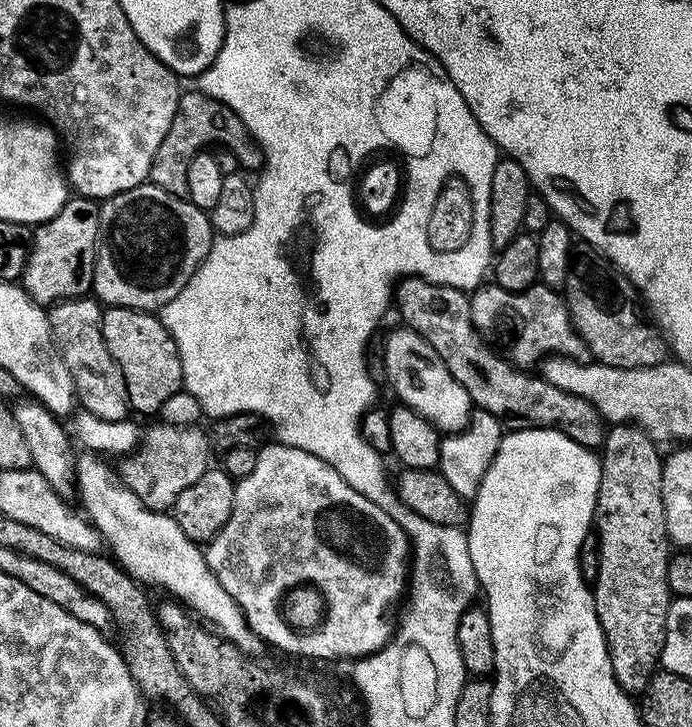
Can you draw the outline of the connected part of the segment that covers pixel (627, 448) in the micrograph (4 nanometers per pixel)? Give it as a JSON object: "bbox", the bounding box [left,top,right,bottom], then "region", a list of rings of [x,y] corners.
{"bbox":[592,424,674,694],"region":[[[612,424],[607,429],[602,445],[600,469],[602,478],[598,486],[598,502],[594,535],[600,541],[598,574],[592,588],[598,622],[606,638],[610,666],[618,686],[629,694],[642,694],[658,671],[660,655],[664,649],[666,614],[674,597],[668,588],[668,561],[670,541],[666,530],[666,510],[662,506],[662,470],[664,461],[657,441],[653,440],[639,424]]]}

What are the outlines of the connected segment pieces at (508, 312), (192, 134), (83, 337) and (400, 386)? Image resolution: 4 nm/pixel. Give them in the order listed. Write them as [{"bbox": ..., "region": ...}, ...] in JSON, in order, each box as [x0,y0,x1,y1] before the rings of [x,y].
[{"bbox":[470,282,585,369],"region":[[[488,282],[475,289],[470,299],[472,321],[476,327],[485,334],[493,332],[501,336],[508,343],[507,359],[518,368],[531,369],[531,364],[539,365],[551,355],[579,360],[585,351],[584,341],[572,324],[572,315],[568,313],[565,297],[555,288],[537,286],[524,292],[511,292],[495,282]]]},{"bbox":[148,90,264,197],"region":[[[193,90],[185,91],[178,102],[178,110],[174,110],[174,122],[170,122],[170,130],[166,130],[166,138],[158,145],[154,153],[154,162],[150,162],[148,180],[154,186],[166,190],[166,194],[187,197],[186,169],[190,166],[190,158],[194,154],[205,151],[208,144],[216,144],[220,148],[229,148],[240,162],[241,169],[263,169],[264,152],[260,143],[252,137],[248,127],[222,102],[210,98],[204,92]]]},{"bbox":[47,298,130,420],"region":[[[77,298],[62,300],[47,309],[48,326],[52,330],[52,338],[57,349],[64,351],[63,363],[73,373],[82,404],[93,416],[103,420],[126,420],[130,416],[128,387],[124,381],[122,370],[104,341],[102,318],[104,308],[95,299]]]},{"bbox":[384,326,474,434],"region":[[[400,326],[397,332],[390,333],[384,344],[384,364],[388,367],[388,380],[400,399],[397,401],[403,407],[413,408],[419,416],[426,418],[444,434],[463,432],[471,425],[474,405],[470,394],[462,382],[454,378],[434,346],[430,346],[430,342],[426,342],[426,338],[419,332]]]}]

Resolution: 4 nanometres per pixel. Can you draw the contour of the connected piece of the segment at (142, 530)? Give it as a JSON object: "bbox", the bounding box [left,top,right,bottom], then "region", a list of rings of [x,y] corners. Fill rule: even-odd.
{"bbox":[74,454,262,654],"region":[[[84,454],[81,460],[79,457],[75,461],[74,488],[78,496],[80,492],[79,507],[106,541],[107,547],[108,544],[112,547],[111,555],[116,563],[141,585],[153,584],[156,588],[165,588],[169,597],[175,598],[246,654],[259,653],[262,641],[252,633],[244,612],[236,605],[234,598],[226,594],[222,582],[218,582],[210,570],[205,549],[182,534],[182,526],[178,526],[175,516],[147,508],[120,483],[113,469],[111,472],[106,465],[100,464],[100,460],[99,455]]]}

